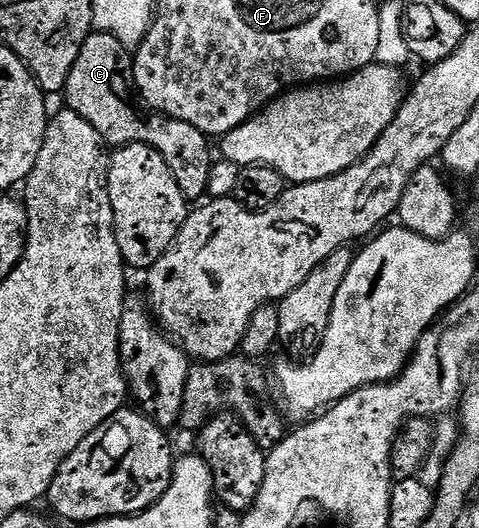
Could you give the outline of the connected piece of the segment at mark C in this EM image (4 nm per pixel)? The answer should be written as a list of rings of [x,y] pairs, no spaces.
[[[97,31],[83,41],[79,61],[71,68],[71,77],[63,92],[64,106],[79,113],[83,121],[91,121],[110,148],[126,147],[132,143],[155,149],[167,161],[167,169],[175,177],[179,189],[190,201],[206,198],[215,155],[209,152],[210,136],[182,119],[173,119],[159,111],[151,111],[141,102],[133,85],[133,60],[130,52],[115,37]]]

